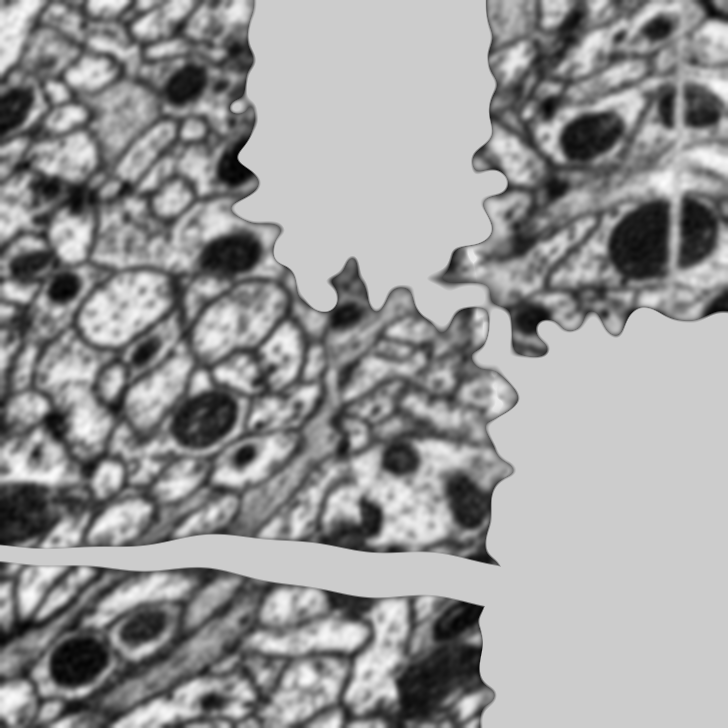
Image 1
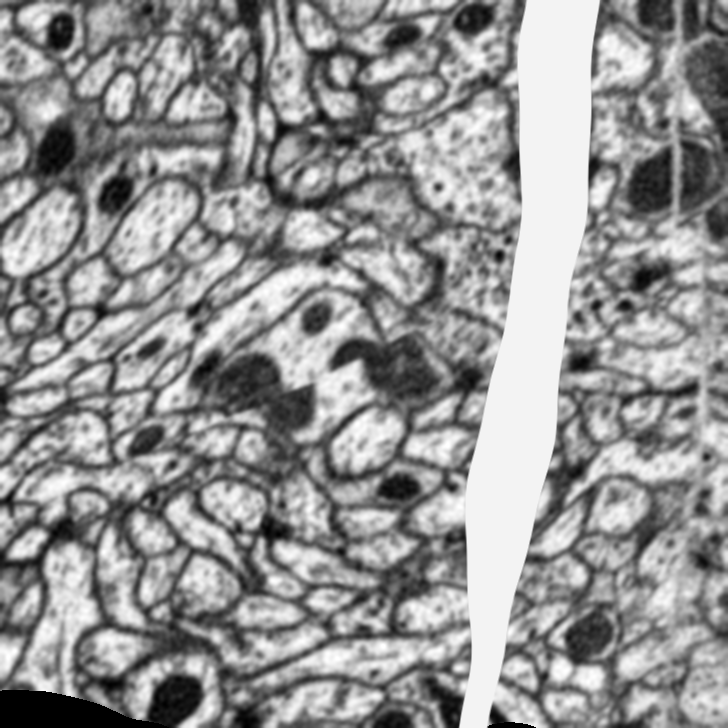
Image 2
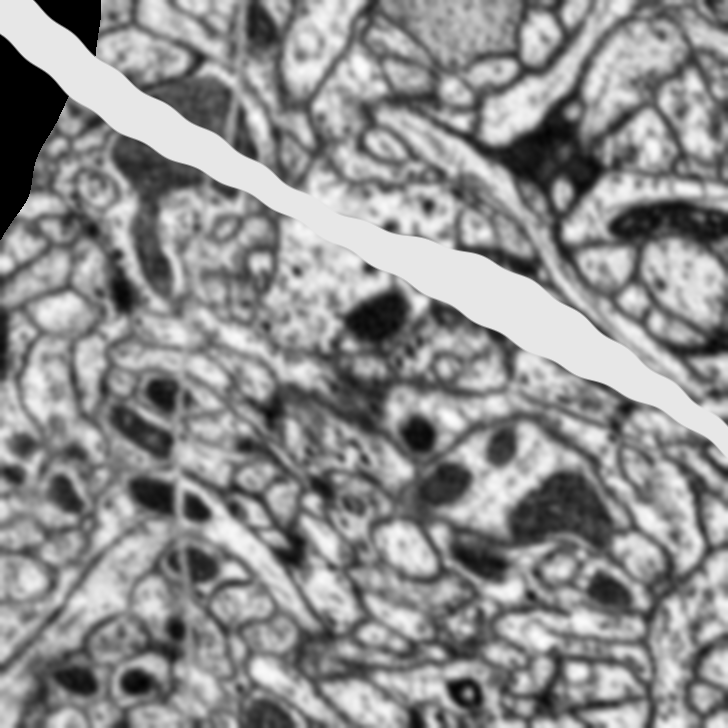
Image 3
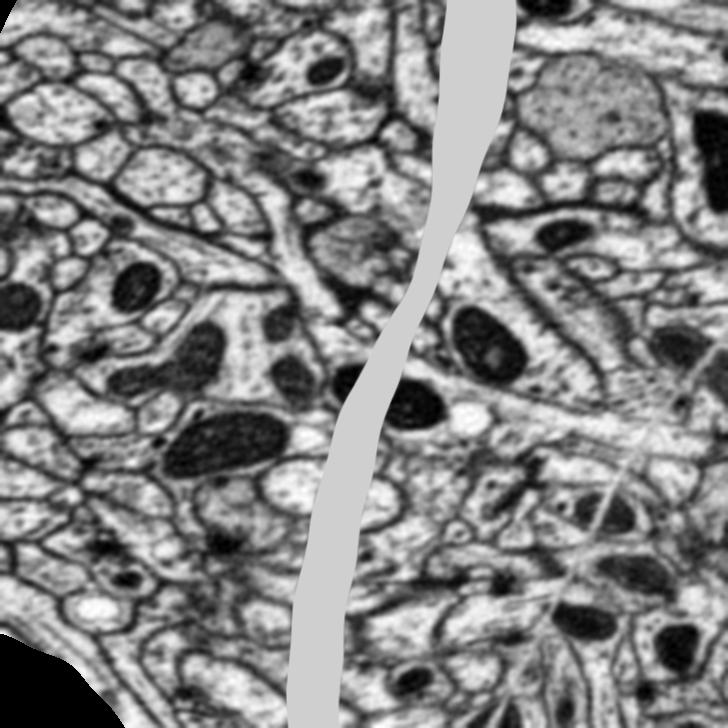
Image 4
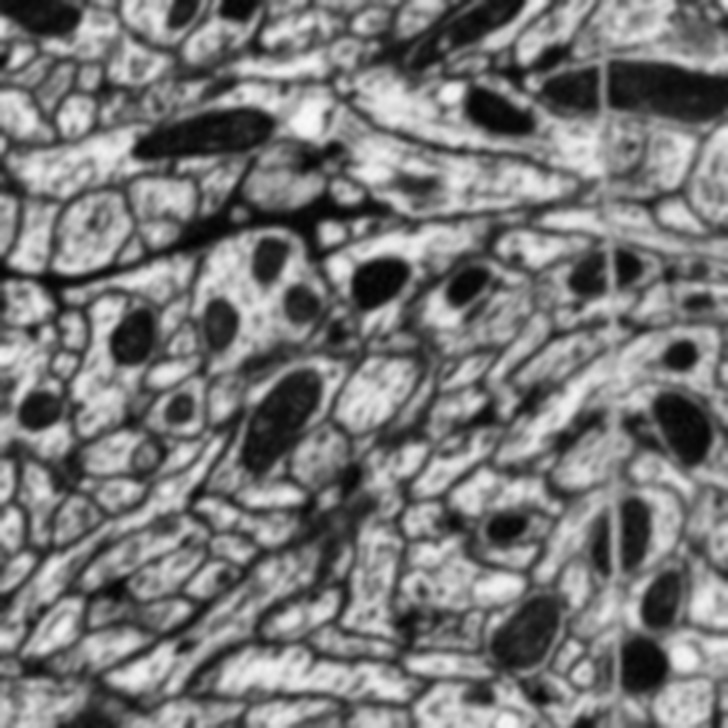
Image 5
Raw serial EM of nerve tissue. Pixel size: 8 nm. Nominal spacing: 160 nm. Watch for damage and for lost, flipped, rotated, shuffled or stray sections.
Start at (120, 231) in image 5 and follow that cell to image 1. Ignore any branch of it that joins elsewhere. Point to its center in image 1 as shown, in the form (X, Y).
(240, 319)

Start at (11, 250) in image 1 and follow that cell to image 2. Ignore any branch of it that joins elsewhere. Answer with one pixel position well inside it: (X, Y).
(13, 152)

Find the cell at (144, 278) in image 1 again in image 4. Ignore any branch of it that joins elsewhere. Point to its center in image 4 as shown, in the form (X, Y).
(56, 114)

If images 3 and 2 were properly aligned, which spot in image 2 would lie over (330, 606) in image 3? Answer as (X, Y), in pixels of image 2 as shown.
(548, 512)

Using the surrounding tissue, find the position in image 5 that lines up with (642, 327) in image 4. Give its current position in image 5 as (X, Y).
(532, 91)

